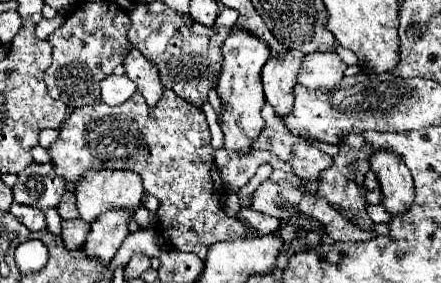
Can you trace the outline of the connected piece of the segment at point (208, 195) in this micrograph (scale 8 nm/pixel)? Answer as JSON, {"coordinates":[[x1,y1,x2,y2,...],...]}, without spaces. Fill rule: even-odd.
{"coordinates":[[165,90,155,110,149,110,145,106,145,98,141,98,141,94,133,94,127,102,117,106,107,106,103,102,97,102,93,106,73,110,69,118,63,122,59,130,59,138,53,144,49,144,47,150,49,150,51,164,55,166,55,172,67,182,75,182,75,178,95,168,97,164,99,164,99,170,137,172,143,178,145,192,159,200,157,218,159,218,161,236,165,238,165,242,171,244,175,250,193,252,201,260,205,260,209,246,213,246,215,242,237,240,249,234,249,224,245,220,231,218,223,210,225,188,213,160,215,150,211,148,209,142,211,142,211,134,209,134,209,124,205,120,203,110,179,98,177,94,173,94,173,90]]}

